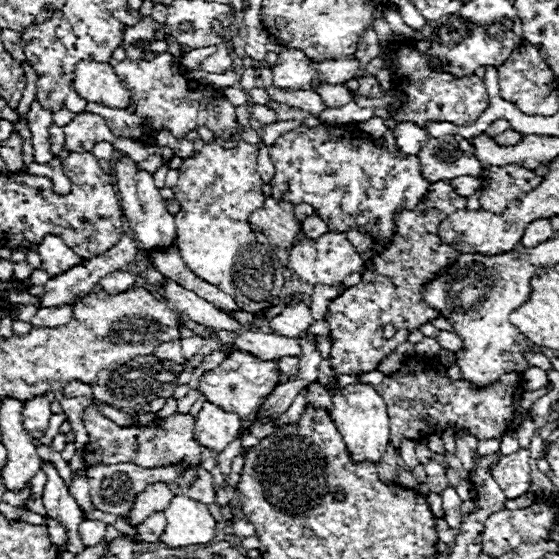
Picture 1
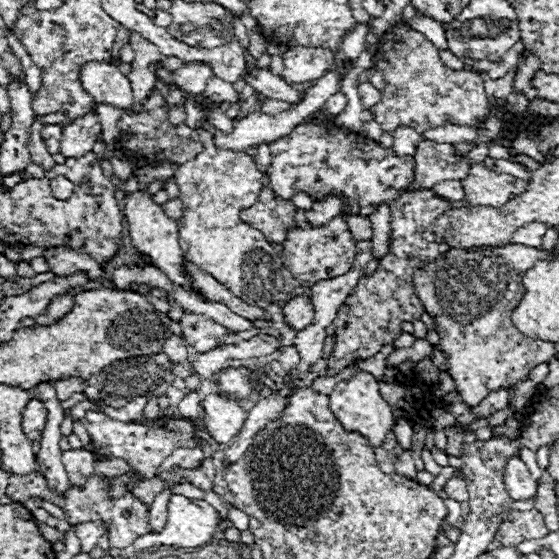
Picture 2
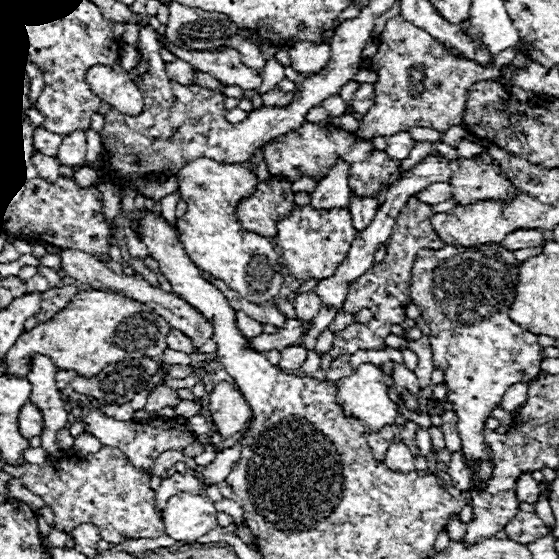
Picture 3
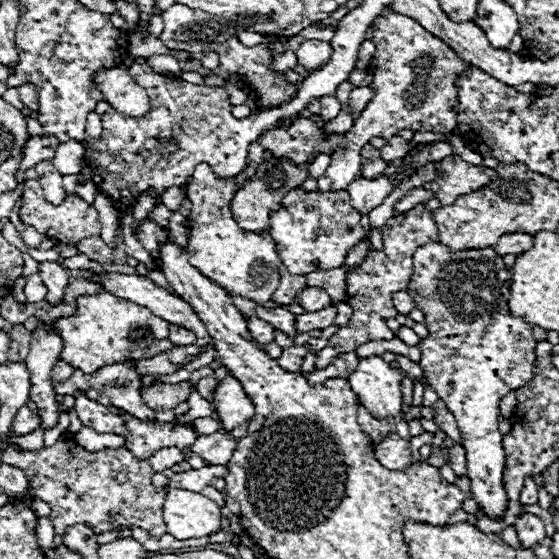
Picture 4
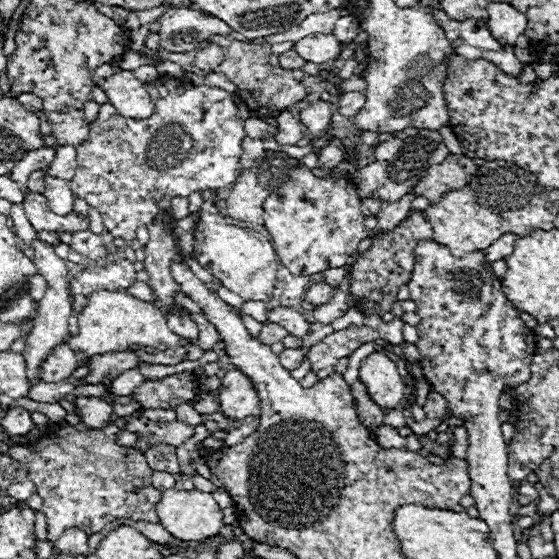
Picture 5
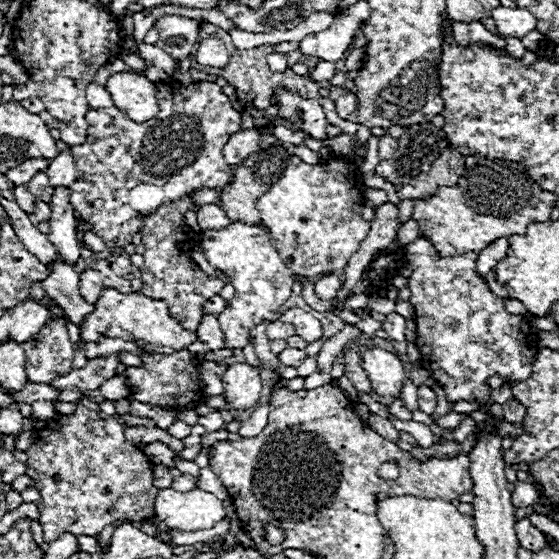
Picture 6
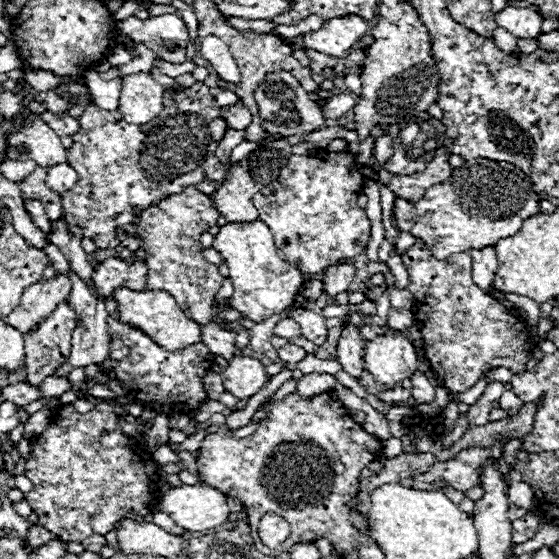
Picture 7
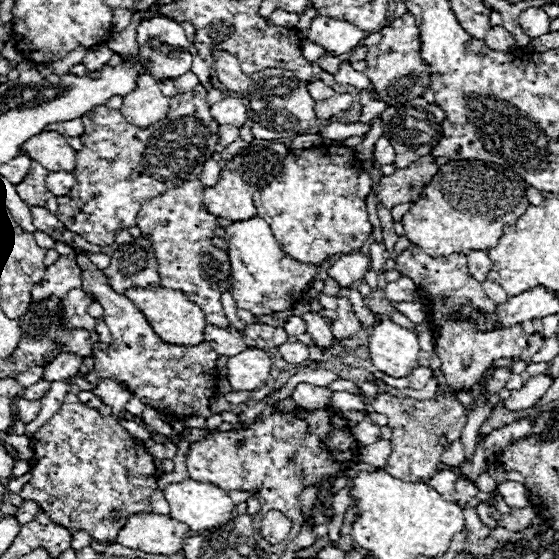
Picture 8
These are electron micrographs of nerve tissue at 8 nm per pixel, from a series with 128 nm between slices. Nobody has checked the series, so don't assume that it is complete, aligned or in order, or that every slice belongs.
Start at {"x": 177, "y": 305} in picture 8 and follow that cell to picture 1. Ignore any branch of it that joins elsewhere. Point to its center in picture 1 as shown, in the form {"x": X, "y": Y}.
{"x": 107, "y": 330}

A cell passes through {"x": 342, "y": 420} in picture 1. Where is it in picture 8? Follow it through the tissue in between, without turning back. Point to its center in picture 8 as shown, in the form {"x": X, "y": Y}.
{"x": 395, "y": 351}

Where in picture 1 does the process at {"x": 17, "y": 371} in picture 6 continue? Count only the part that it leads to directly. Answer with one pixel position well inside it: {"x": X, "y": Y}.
{"x": 23, "y": 463}

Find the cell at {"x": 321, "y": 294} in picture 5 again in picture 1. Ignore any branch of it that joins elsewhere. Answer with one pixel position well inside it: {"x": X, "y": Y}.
{"x": 295, "y": 321}

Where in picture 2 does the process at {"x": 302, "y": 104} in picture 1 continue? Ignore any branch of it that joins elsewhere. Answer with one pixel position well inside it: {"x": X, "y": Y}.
{"x": 271, "y": 87}

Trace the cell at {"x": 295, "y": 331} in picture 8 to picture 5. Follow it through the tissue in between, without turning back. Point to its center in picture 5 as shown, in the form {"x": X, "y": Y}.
{"x": 270, "y": 334}

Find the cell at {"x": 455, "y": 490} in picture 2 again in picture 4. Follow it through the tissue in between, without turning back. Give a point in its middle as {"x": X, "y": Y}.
{"x": 458, "y": 454}

